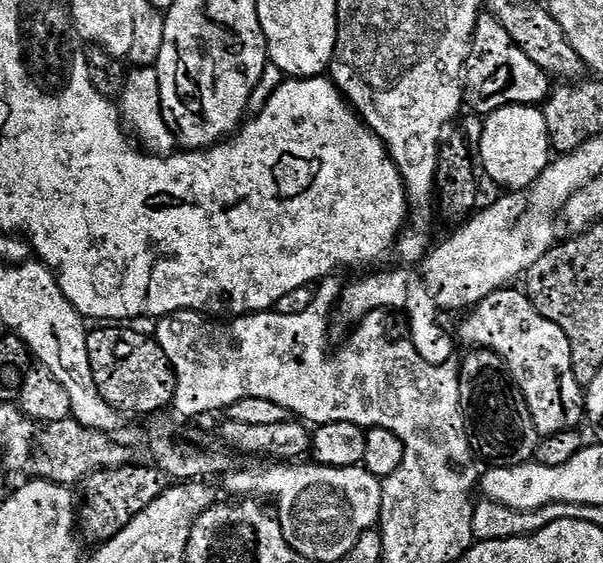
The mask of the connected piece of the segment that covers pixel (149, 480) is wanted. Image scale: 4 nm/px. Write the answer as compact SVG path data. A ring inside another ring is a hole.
M154 466L134 467L108 468L86 477L86 493L80 496L80 507L76 512L76 524L83 537L86 535L88 539L98 540L97 542L111 540L117 532L124 530L124 526L128 526L128 522L132 522L132 518L136 518L136 514L140 514L140 510L152 506L152 502L164 494L168 486L165 472Z

